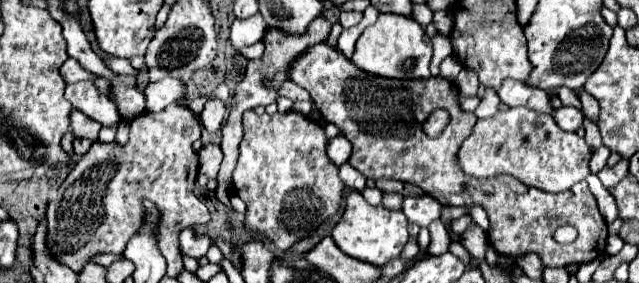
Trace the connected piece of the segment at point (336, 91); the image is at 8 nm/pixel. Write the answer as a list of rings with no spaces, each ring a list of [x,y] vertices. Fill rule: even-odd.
[[[323,42],[323,44],[317,44],[317,46],[311,46],[301,58],[297,58],[295,60],[295,66],[291,66],[291,80],[295,82],[295,84],[299,84],[299,86],[303,86],[309,94],[311,94],[311,100],[315,102],[315,106],[319,108],[319,112],[321,112],[321,116],[323,116],[323,120],[325,122],[331,122],[331,124],[335,124],[337,128],[339,128],[339,132],[353,144],[353,154],[351,154],[351,158],[349,158],[349,164],[355,168],[355,170],[359,170],[365,178],[373,178],[373,180],[377,180],[377,178],[393,178],[393,180],[403,180],[403,182],[409,182],[409,184],[415,184],[415,186],[419,186],[425,194],[429,194],[429,196],[433,196],[435,200],[439,200],[439,204],[443,204],[443,206],[481,206],[485,212],[487,212],[487,218],[489,218],[489,230],[487,230],[487,238],[489,238],[489,244],[497,250],[497,254],[501,254],[501,256],[505,256],[505,258],[521,258],[521,256],[525,256],[525,254],[537,254],[541,260],[543,260],[543,264],[545,266],[569,266],[569,264],[585,264],[585,262],[591,262],[591,260],[595,260],[595,258],[599,258],[603,252],[605,252],[605,240],[607,240],[607,222],[603,220],[603,216],[601,216],[601,212],[599,212],[599,208],[597,208],[597,202],[595,202],[595,196],[589,192],[589,188],[587,188],[587,182],[583,180],[583,182],[579,182],[579,184],[575,184],[571,190],[565,190],[563,194],[545,194],[543,190],[535,190],[535,188],[531,188],[531,186],[523,186],[523,182],[519,182],[515,176],[505,176],[505,174],[501,174],[501,176],[493,176],[493,178],[485,178],[485,180],[479,180],[479,178],[471,178],[471,176],[467,176],[467,174],[463,174],[459,168],[457,168],[457,164],[455,164],[455,152],[457,152],[457,148],[459,148],[459,144],[471,134],[471,130],[473,130],[473,126],[475,126],[475,122],[477,122],[477,118],[475,118],[475,114],[473,112],[465,112],[465,110],[461,110],[461,104],[459,104],[459,98],[457,98],[457,88],[455,88],[455,84],[453,82],[449,82],[449,80],[445,80],[443,76],[431,76],[431,78],[419,78],[419,80],[415,80],[415,82],[407,82],[407,80],[397,80],[397,78],[375,78],[373,74],[363,74],[363,70],[359,70],[349,58],[345,58],[341,52],[339,52],[339,48],[335,48],[335,46],[331,46],[331,44],[327,44],[327,42]],[[435,108],[445,108],[451,116],[453,116],[453,122],[443,130],[443,134],[439,136],[439,138],[435,138],[435,140],[431,140],[431,138],[427,138],[425,134],[423,134],[423,130],[421,130],[421,126],[423,126],[423,120],[429,116],[429,112],[431,110],[435,110]],[[559,226],[575,226],[577,228],[577,232],[579,232],[579,236],[575,238],[575,242],[571,242],[571,244],[559,244],[559,242],[555,242],[555,238],[553,238],[553,234],[555,234],[555,230],[559,228]]]

